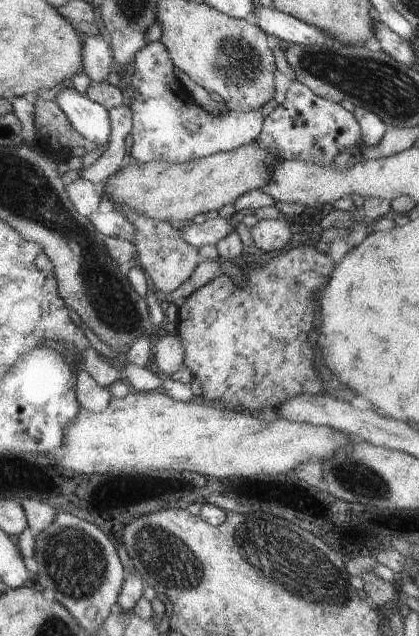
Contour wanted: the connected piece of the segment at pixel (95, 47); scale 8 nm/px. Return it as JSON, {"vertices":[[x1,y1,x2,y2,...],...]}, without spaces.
{"vertices":[[100,34,97,37,82,38,82,70,91,81,106,80,108,74,114,69,112,52,107,47]]}

